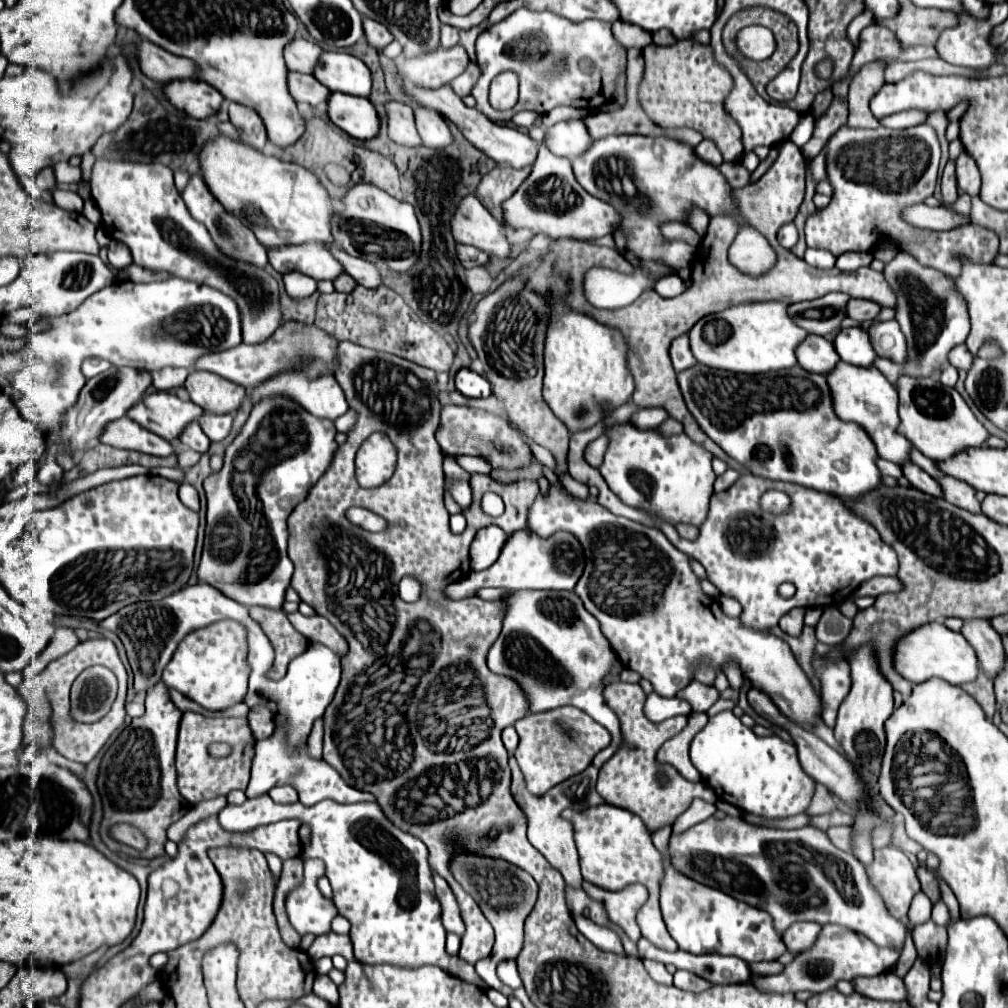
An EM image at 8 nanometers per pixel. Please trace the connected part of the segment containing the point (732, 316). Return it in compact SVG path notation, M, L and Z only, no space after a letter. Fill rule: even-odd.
M751 301L699 319L689 331L691 353L697 363L731 373L769 373L797 365L797 347L811 335L787 313L783 301Z

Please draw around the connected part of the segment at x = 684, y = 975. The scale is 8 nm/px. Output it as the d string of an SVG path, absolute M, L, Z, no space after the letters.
M675 971L675 987L683 989L683 991L693 991L693 993L699 993L699 991L705 991L709 989L707 981L705 979L699 979L697 975L689 973L689 971Z

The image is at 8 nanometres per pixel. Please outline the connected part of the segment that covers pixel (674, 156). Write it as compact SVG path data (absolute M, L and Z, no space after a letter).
M607 135L603 139L597 139L591 143L591 147L575 157L571 161L573 165L573 173L575 179L579 181L581 187L587 189L587 193L609 201L611 205L615 205L617 209L621 209L621 213L625 213L625 221L621 223L621 229L629 233L627 239L627 249L633 249L639 253L639 257L643 261L655 261L661 263L665 267L685 267L691 263L693 259L693 247L683 243L683 241L667 241L661 231L659 225L665 221L685 221L685 213L697 205L701 209L705 209L711 217L717 213L729 213L733 211L733 203L727 197L731 187L725 181L725 177L719 173L717 167L697 159L693 155L693 147L681 145L677 141L669 141L667 137L641 137L641 135Z

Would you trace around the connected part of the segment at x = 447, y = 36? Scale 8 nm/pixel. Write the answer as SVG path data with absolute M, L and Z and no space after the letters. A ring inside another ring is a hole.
M441 25L441 47L453 47L459 43L459 31L451 25Z

